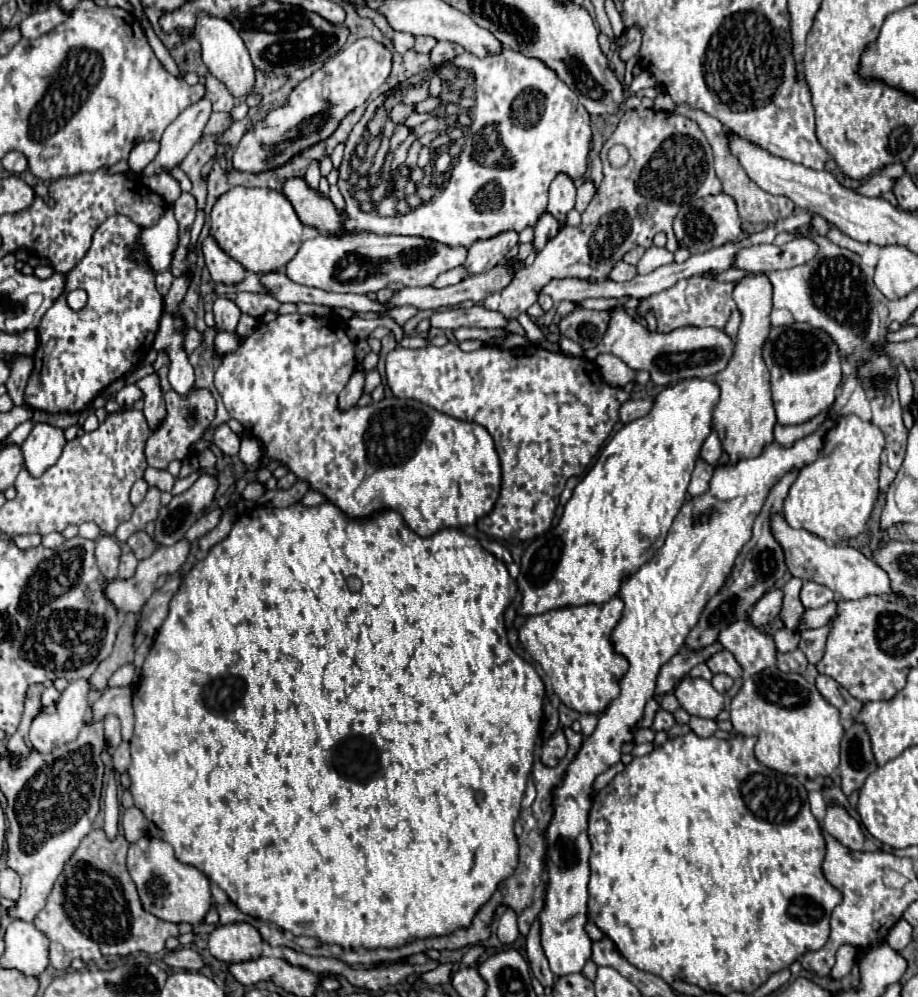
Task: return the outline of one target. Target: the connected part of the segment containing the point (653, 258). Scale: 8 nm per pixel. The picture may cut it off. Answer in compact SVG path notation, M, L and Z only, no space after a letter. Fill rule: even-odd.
M648 248L646 254L642 256L642 260L638 262L638 274L650 274L650 270L656 270L660 266L672 264L674 262L674 254L668 252L666 248Z

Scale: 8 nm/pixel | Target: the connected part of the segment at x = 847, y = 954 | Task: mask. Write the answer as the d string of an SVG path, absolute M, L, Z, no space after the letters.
M850 944L840 946L838 952L836 952L836 964L832 968L832 978L840 980L846 974L850 974L852 966L856 964L856 956L858 956L858 950L854 946L850 946Z

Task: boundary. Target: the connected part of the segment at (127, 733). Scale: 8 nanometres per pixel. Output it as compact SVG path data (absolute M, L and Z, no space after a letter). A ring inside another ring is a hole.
M108 688L102 696L90 706L88 722L100 722L104 716L114 714L122 722L122 740L128 742L132 738L134 728L134 712L132 712L132 688Z

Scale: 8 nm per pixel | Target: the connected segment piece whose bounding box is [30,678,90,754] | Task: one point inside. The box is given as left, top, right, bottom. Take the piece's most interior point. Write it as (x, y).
(48, 731)

